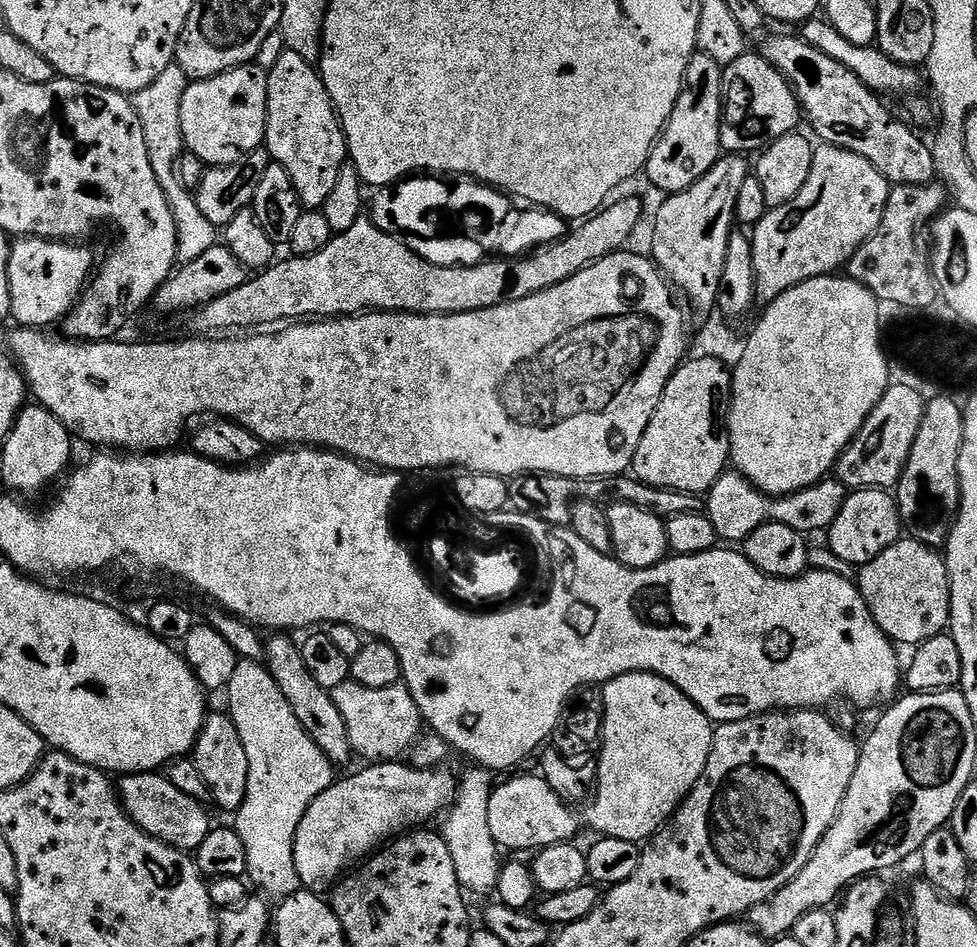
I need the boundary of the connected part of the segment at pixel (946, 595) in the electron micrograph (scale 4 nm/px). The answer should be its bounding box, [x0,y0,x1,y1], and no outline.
[858,538,950,646]

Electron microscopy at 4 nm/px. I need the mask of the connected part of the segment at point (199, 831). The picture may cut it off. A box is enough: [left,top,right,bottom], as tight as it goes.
[118,772,210,854]

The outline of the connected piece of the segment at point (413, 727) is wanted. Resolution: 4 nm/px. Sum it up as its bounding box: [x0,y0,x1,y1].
[330,678,422,762]

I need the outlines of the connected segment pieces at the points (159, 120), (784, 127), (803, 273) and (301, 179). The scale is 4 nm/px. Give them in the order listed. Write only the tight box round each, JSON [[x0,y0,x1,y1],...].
[[131,62,218,264],[720,54,802,154],[751,143,889,306],[264,50,349,209]]

